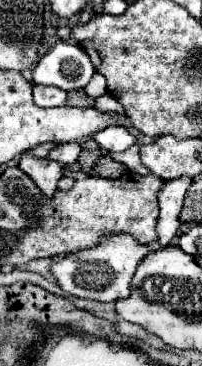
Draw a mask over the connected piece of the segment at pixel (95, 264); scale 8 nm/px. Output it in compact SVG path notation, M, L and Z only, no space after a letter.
M125 233L111 235L91 249L81 249L77 253L57 257L53 261L51 273L55 275L59 287L73 297L85 297L85 299L95 299L105 303L117 301L121 297L129 297L131 279L137 271L137 265L143 261L147 253L149 253L149 247L137 243L137 239L133 239L131 235L125 235Z

